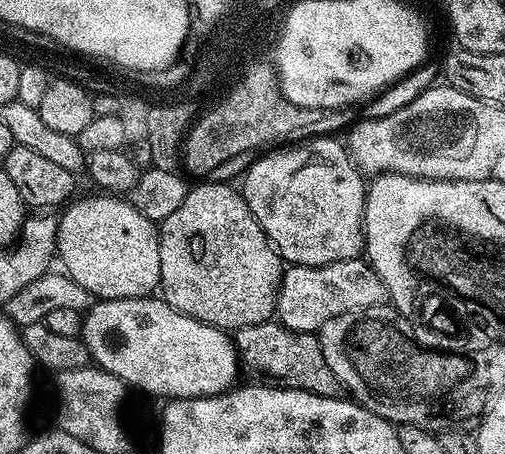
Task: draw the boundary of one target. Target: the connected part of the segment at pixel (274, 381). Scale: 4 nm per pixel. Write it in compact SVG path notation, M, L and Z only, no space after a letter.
M279 322L235 329L234 343L241 365L253 372L255 379L277 388L306 390L326 398L340 396L340 379L326 366L326 358L320 353L320 338L316 332L295 332Z

